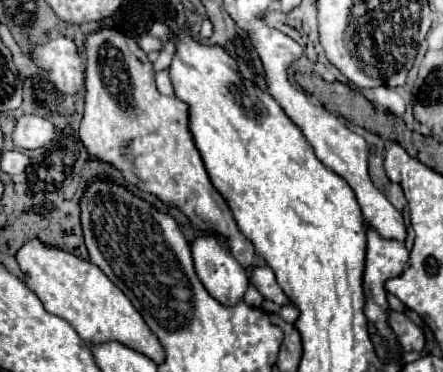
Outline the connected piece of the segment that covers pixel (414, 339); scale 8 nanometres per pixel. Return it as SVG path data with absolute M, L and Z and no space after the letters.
M390 310L390 326L394 328L394 332L396 332L396 336L398 336L400 346L404 348L404 352L424 348L422 328L418 324L414 324L412 318L408 318L406 314Z

